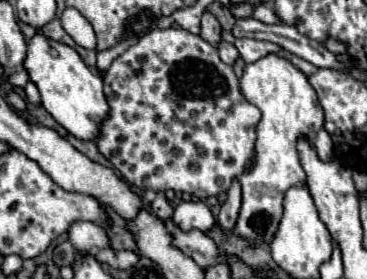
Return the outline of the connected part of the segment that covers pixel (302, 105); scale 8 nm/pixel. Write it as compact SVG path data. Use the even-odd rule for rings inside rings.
M268 55L252 65L246 65L240 89L244 99L262 111L262 119L256 125L252 165L238 177L242 185L242 209L232 233L250 241L252 247L260 247L270 245L270 239L274 239L274 231L282 219L282 201L288 187L306 185L306 173L296 151L296 141L302 137L308 141L316 139L316 133L324 125L324 111L306 75L288 59L278 55Z

